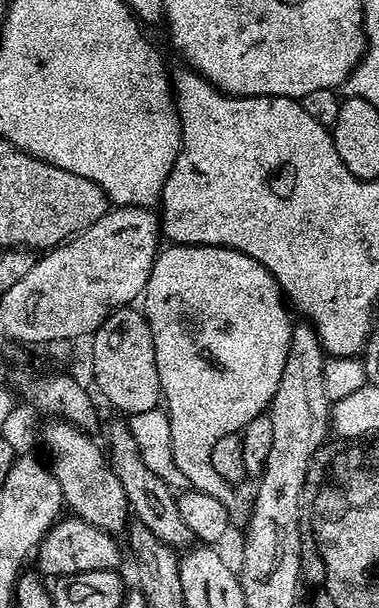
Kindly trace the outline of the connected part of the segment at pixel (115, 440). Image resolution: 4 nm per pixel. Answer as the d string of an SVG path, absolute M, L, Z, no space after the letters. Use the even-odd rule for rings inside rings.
M124 419L117 420L109 428L109 448L107 444L107 459L109 468L123 482L123 494L127 494L129 511L135 517L136 523L147 526L155 538L159 538L167 546L175 550L185 550L194 543L193 532L183 522L179 514L179 506L174 489L170 488L159 474L147 470L147 462L143 462L143 454L139 454L139 446L135 442L135 434L131 434L128 423Z

